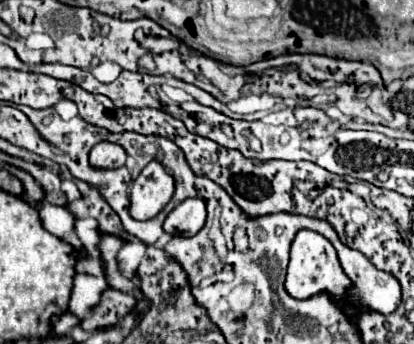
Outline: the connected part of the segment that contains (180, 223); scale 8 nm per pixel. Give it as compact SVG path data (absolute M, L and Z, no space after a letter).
M188 198L178 204L166 218L164 230L168 234L184 234L194 236L206 220L206 204L200 198Z

